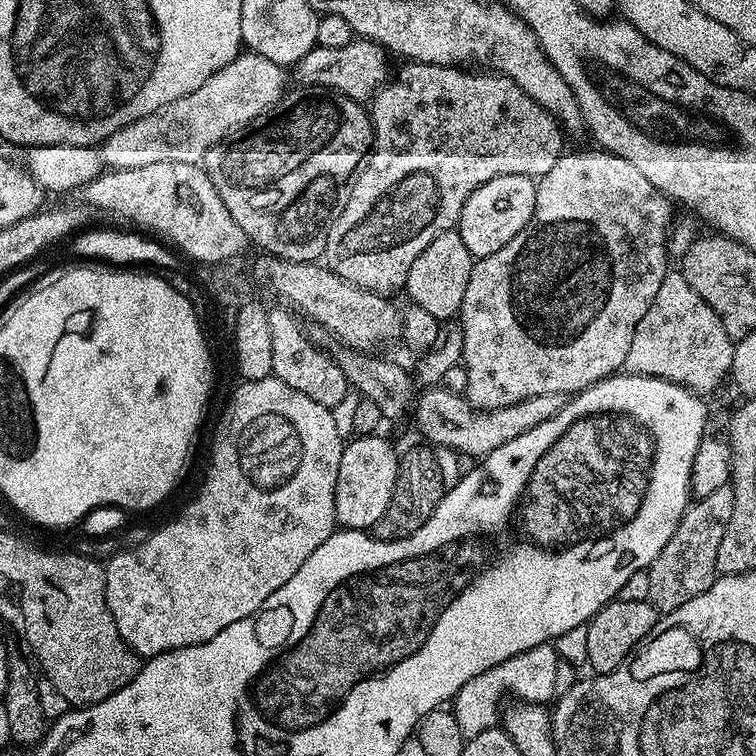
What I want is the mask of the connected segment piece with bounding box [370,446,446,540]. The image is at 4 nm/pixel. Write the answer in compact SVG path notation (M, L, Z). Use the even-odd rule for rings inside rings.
M423 447L412 448L400 456L400 472L394 482L394 494L390 494L390 506L386 506L382 518L378 518L378 522L370 530L377 540L410 538L414 530L422 530L422 526L426 526L430 514L434 514L438 502L444 496L446 483L444 484L444 472L440 469L440 460L432 453L435 451L431 447Z

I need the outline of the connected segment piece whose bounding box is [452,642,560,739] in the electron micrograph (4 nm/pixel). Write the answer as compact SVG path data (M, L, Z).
M549 642L542 646L532 646L530 650L522 651L514 658L482 671L477 677L466 682L452 700L452 711L464 736L472 739L495 727L499 723L504 698L508 694L514 693L513 697L523 703L549 703L555 697L558 666L560 667L560 659L556 647Z

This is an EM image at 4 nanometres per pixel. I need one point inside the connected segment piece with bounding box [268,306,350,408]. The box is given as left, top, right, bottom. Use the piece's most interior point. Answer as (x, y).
(303, 366)

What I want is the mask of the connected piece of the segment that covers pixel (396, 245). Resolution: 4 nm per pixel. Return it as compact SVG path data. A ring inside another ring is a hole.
M404 62L401 65L400 73L397 76L395 73L394 78L389 79L388 83L370 101L372 147L366 157L366 163L359 169L358 175L351 185L348 201L342 214L338 214L338 218L330 226L322 257L326 267L334 274L338 274L338 278L342 278L348 284L377 292L379 296L386 297L391 297L392 292L401 291L404 288L406 278L410 274L410 266L414 266L414 258L418 254L422 254L422 250L426 250L426 246L430 246L430 242L434 242L434 238L438 238L438 234L453 231L459 225L462 206L466 206L466 198L470 198L470 194L474 194L474 190L478 190L478 186L482 186L486 182L490 182L490 178L502 174L522 174L533 178L545 176L554 166L554 162L558 162L558 158L565 155L566 152L566 147L564 148L566 133L560 127L560 123L545 108L538 106L538 102L534 102L534 98L530 98L530 94L526 94L526 90L519 88L510 78L506 78L498 72L469 70L464 66L450 64Z

